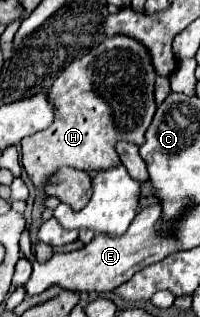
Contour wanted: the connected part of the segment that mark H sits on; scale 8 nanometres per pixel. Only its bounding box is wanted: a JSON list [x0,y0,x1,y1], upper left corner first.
[21,36,157,190]

